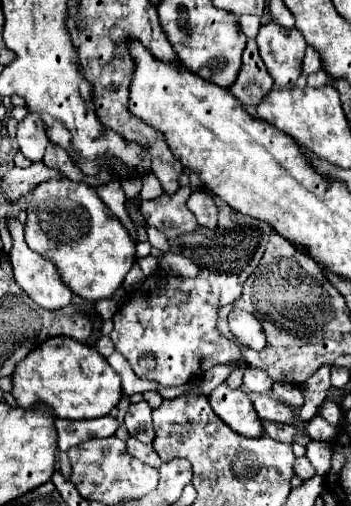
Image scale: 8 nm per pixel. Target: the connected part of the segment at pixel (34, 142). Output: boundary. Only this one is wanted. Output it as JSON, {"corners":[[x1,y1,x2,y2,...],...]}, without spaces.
{"corners":[[26,115,26,119,18,125,16,139,26,159,30,159,32,163,42,161,48,145,48,137,46,133,42,133,42,121,38,121,38,117]]}

